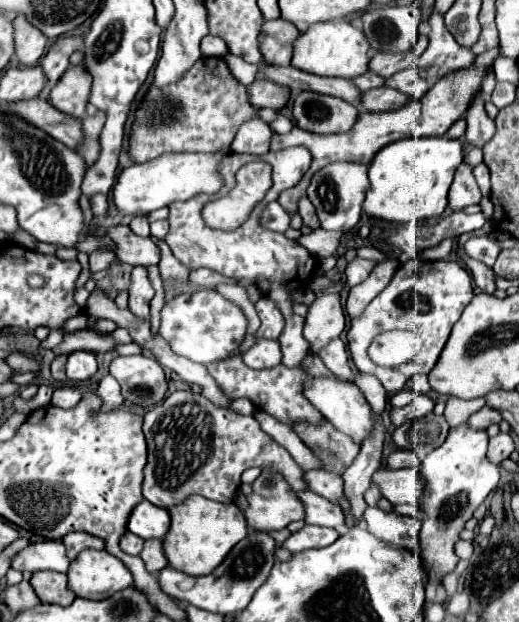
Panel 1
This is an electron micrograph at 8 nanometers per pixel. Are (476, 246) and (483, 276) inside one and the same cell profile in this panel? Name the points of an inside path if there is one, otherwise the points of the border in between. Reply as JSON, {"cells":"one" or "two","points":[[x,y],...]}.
{"cells":"two","points":[[463,249],[468,258],[473,258],[477,261],[482,261],[483,263],[485,263],[485,265],[487,265],[487,267],[492,268]]}

